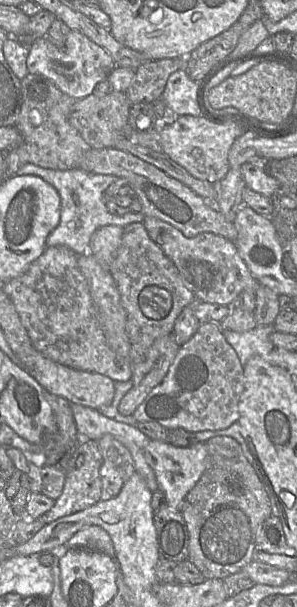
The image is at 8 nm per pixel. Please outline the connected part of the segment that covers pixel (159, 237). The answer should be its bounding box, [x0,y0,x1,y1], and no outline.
[142,216,260,307]

